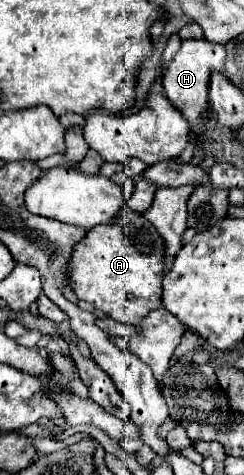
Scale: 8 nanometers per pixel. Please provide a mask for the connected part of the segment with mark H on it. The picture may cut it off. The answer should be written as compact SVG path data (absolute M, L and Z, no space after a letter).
M186 38L186 40L182 40L180 50L176 52L170 66L162 74L162 86L164 86L166 98L184 114L184 118L190 122L190 128L196 134L204 132L204 126L208 122L208 118L202 118L200 112L208 108L210 72L212 70L224 72L224 56L226 56L226 50L222 44L208 44L208 40L204 40L204 38L200 38L200 40Z

